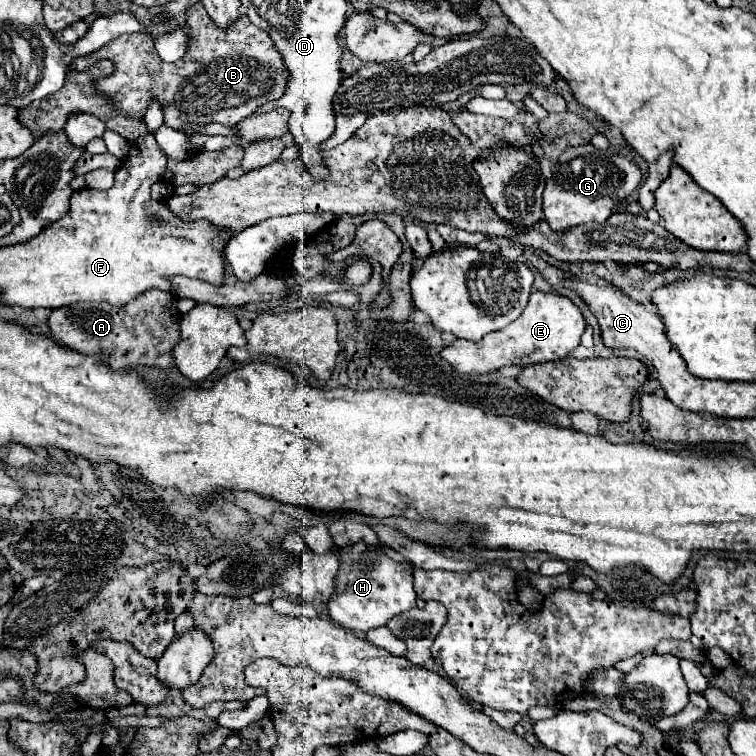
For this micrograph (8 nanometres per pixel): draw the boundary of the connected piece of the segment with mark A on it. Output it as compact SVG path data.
M148 289L134 297L126 305L110 305L110 303L74 303L68 307L58 307L48 317L50 337L82 355L100 355L114 371L118 369L134 369L134 367L158 367L158 369L170 369L174 365L172 359L172 347L178 341L178 321L180 311L176 307L178 299L172 293L160 291L160 289Z

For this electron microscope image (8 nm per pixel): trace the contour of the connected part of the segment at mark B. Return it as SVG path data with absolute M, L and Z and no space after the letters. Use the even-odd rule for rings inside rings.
M198 1L186 11L186 24L194 37L189 51L180 63L164 63L154 51L154 42L144 40L141 33L124 34L94 55L78 57L72 69L86 71L98 59L112 59L114 73L96 83L96 89L110 95L126 115L140 119L146 111L150 95L154 95L164 113L164 123L172 129L180 129L184 123L222 123L238 125L244 117L252 115L262 103L280 99L286 91L288 71L284 57L274 47L274 41L266 31L254 25L246 15L220 29Z

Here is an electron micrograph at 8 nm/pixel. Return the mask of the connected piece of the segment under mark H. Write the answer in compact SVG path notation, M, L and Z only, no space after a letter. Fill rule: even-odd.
M358 541L340 547L340 569L334 577L334 595L328 601L328 615L344 629L366 633L368 629L382 627L386 621L416 605L416 591L412 581L412 565L394 561L382 547Z

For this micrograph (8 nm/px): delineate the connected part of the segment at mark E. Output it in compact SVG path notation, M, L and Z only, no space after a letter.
M532 291L530 301L524 309L524 313L506 325L500 331L486 333L482 341L466 341L456 339L452 345L442 349L442 359L454 367L458 373L492 373L506 365L522 363L524 357L530 355L530 365L534 363L546 363L566 357L572 349L580 345L580 337L584 333L584 317L580 309L564 295L558 295L554 291Z

